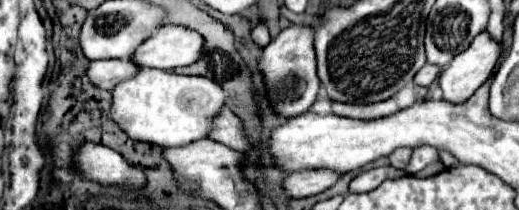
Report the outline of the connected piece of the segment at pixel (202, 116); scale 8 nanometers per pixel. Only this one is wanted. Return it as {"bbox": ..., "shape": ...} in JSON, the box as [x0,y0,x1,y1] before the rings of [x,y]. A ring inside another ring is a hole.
{"bbox":[111,70,225,146],"shape":[[[139,70],[133,78],[119,82],[111,90],[111,120],[133,142],[147,142],[153,146],[179,146],[211,132],[215,112],[225,104],[223,90],[201,76],[181,76],[165,70]]]}

